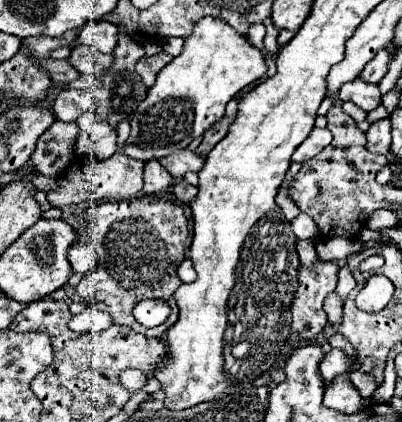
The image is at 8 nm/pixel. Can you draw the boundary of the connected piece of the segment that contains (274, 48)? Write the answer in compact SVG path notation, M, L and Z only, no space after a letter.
M271 18L263 20L263 24L265 24L265 28L267 28L267 34L265 34L265 50L267 50L269 56L275 56L275 54L279 52L279 46L277 46L277 34L279 34L279 30L277 30L275 24L271 22Z

